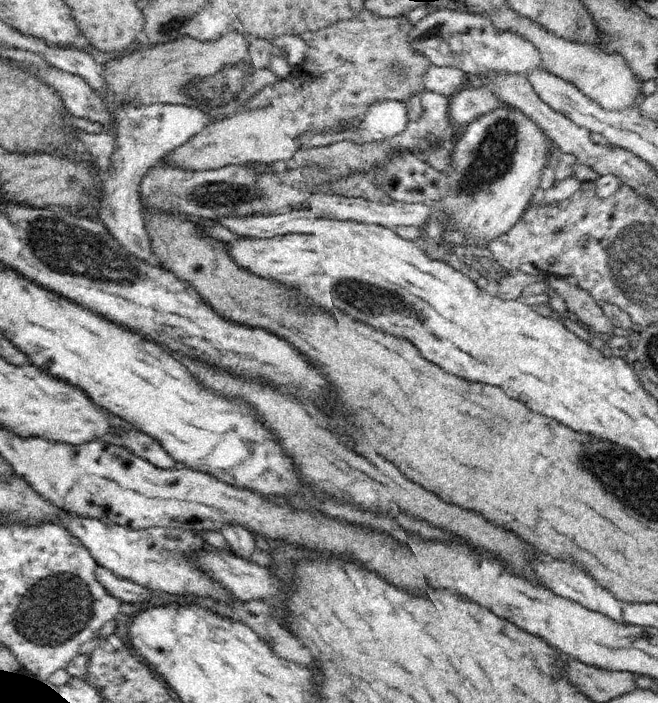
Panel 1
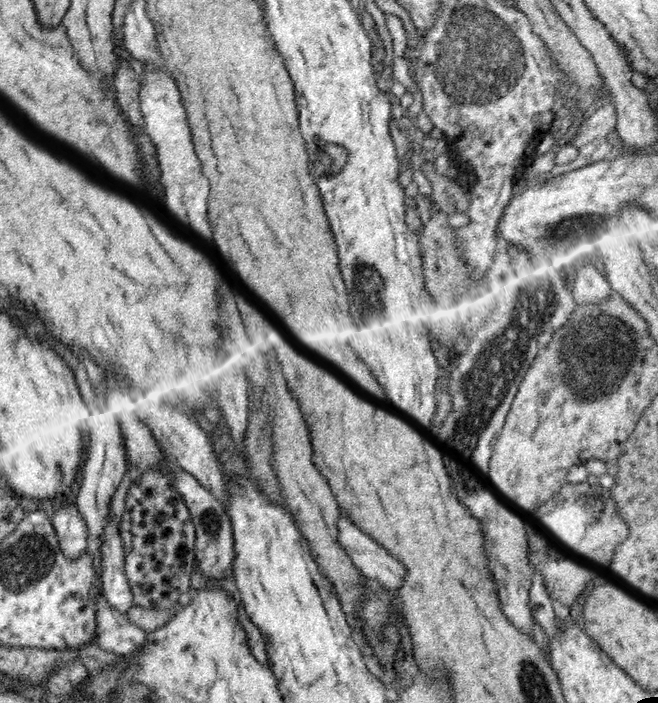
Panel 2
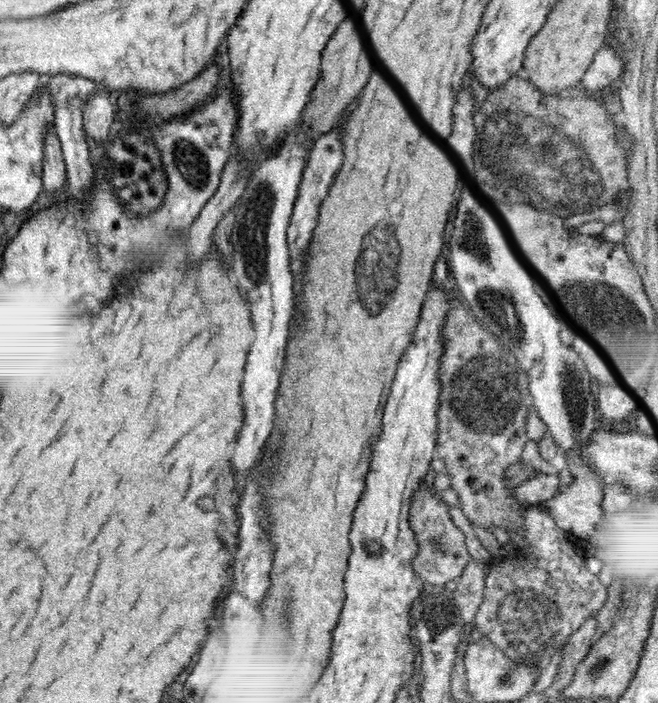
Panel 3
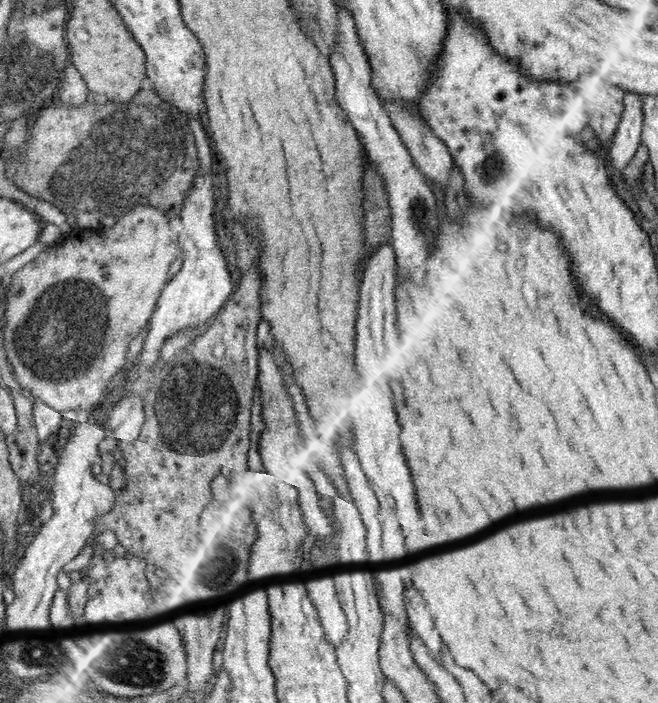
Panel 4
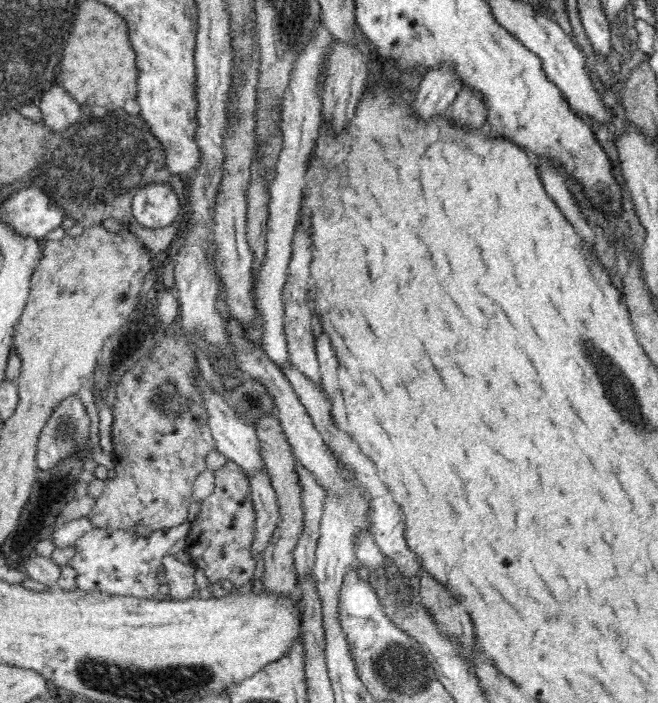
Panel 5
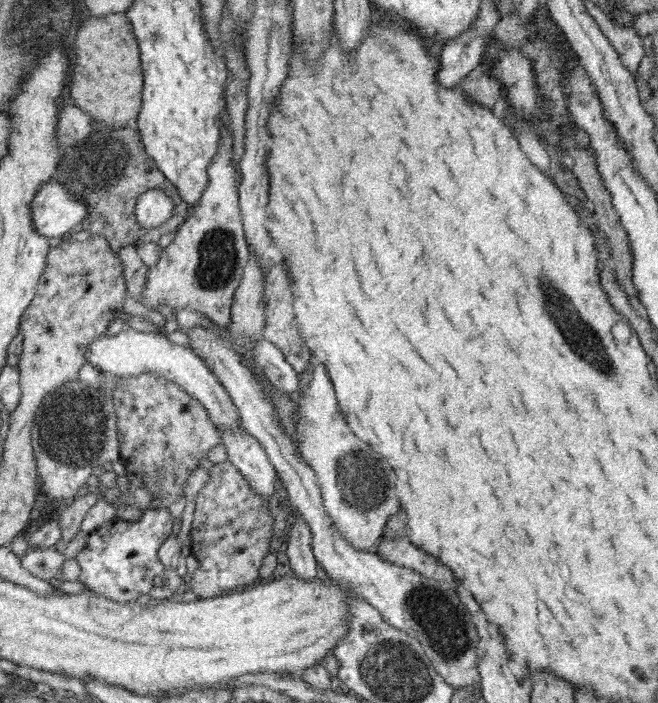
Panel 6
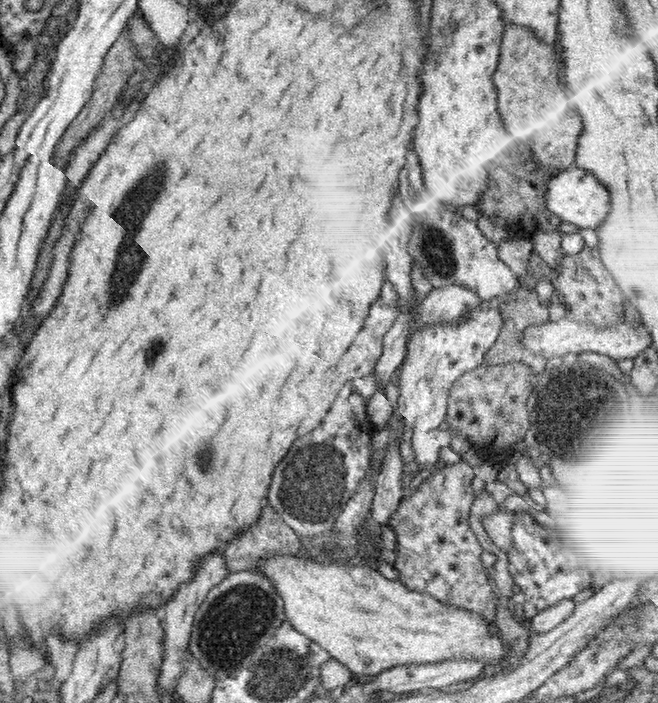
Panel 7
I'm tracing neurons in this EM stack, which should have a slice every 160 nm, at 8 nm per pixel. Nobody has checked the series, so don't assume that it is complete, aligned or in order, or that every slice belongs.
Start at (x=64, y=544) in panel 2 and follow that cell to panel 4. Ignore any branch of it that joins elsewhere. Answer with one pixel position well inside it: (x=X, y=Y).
(x=628, y=136)

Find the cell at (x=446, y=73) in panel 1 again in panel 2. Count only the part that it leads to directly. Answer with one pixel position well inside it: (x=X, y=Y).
(x=589, y=287)

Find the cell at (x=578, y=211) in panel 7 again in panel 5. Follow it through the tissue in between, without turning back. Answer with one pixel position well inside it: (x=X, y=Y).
(x=30, y=213)

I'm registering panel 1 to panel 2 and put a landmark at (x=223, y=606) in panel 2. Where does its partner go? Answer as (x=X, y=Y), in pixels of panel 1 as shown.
(x=54, y=407)

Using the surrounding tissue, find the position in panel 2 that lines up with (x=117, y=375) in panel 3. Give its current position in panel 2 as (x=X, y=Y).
(x=128, y=338)

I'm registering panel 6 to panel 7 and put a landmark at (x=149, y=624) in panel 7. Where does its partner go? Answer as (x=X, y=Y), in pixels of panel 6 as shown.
(x=521, y=621)

